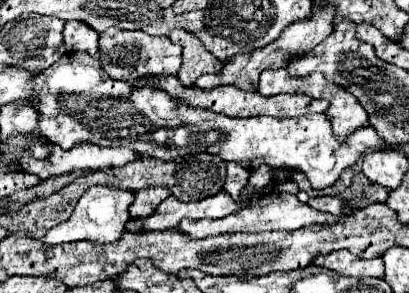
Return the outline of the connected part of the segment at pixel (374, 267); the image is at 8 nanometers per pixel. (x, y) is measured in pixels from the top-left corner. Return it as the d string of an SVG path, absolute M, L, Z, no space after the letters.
M335 251L319 255L313 259L313 265L331 269L339 275L353 277L383 277L383 259L361 259L349 251Z

